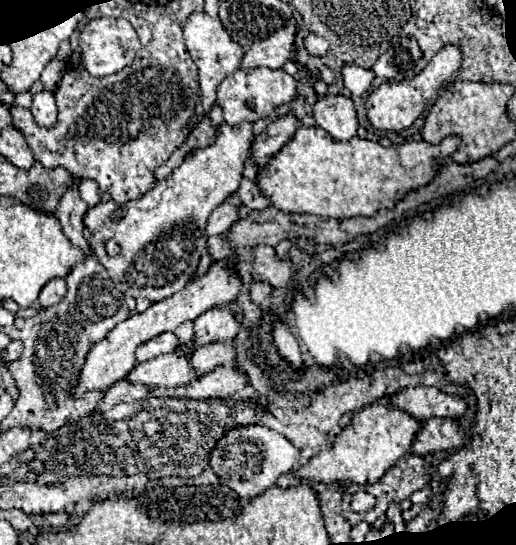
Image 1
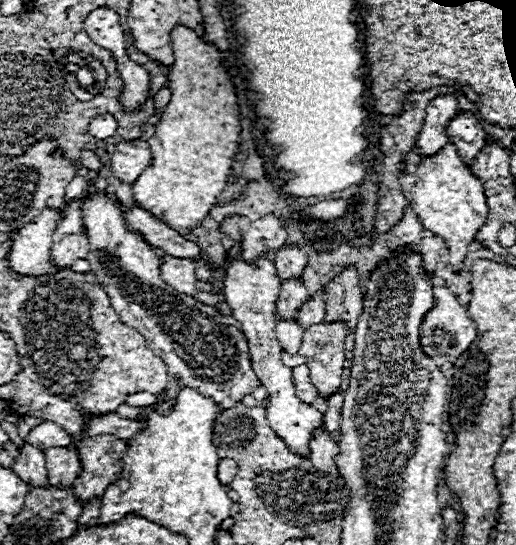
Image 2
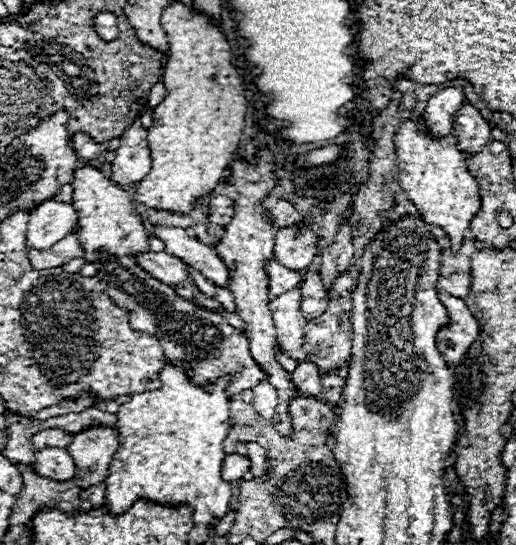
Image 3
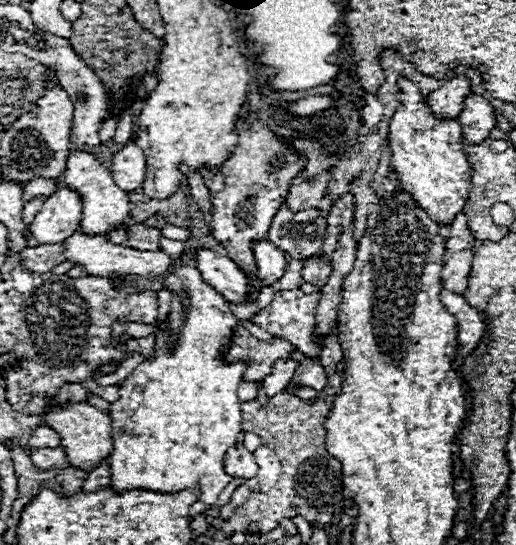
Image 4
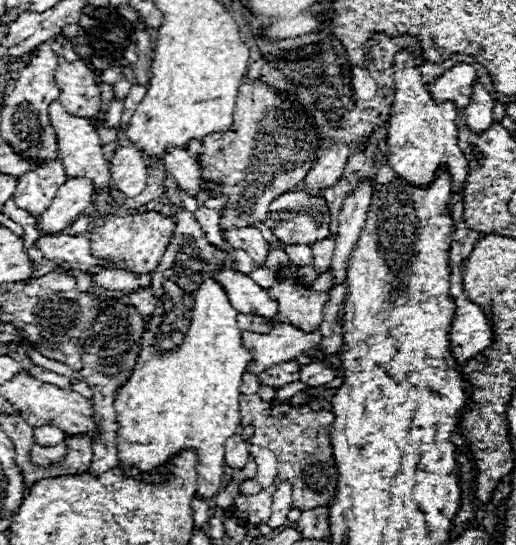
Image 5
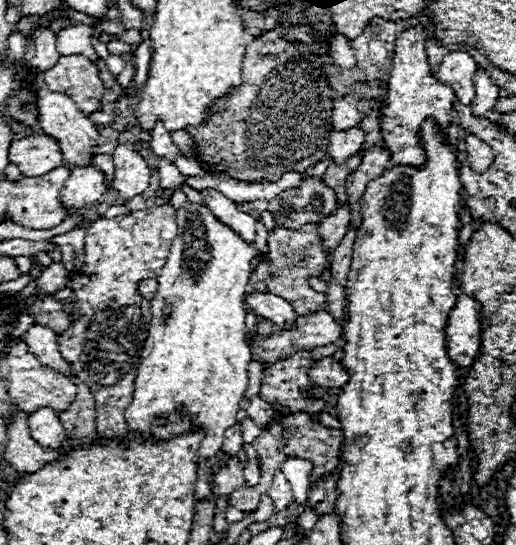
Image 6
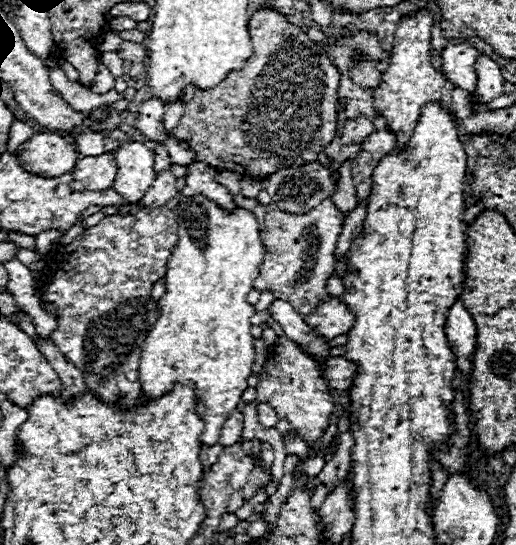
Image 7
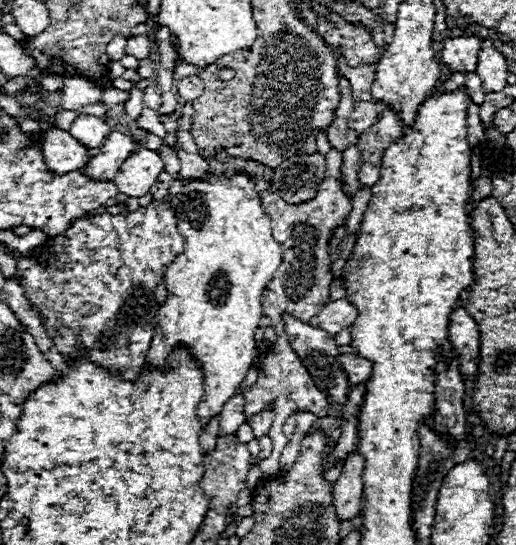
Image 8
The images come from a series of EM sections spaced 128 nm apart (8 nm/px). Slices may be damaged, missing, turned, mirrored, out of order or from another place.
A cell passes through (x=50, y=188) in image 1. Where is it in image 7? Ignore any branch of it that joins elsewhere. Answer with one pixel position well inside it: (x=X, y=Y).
(x=12, y=365)

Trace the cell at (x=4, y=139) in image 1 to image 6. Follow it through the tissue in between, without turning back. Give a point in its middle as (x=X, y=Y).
(x=22, y=453)

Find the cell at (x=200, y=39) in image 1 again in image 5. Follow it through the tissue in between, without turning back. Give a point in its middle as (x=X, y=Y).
(x=77, y=197)

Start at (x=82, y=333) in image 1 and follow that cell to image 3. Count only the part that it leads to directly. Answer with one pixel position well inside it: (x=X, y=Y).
(x=306, y=493)

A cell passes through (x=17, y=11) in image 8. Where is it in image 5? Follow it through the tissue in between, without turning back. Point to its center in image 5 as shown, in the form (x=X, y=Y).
(x=26, y=126)

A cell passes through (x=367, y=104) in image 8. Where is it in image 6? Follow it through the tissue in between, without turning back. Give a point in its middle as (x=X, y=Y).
(x=343, y=144)

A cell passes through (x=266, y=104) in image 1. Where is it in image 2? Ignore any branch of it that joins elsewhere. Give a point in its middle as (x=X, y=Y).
(x=72, y=243)

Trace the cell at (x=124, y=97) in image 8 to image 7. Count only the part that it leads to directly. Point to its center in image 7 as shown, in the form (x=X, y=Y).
(x=80, y=98)

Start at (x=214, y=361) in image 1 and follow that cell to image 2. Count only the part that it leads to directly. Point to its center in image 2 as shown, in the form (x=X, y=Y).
(x=315, y=311)

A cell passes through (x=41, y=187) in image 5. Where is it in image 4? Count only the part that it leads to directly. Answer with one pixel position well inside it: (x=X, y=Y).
(x=42, y=187)

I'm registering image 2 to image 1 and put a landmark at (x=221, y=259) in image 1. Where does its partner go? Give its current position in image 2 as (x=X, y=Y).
(x=235, y=304)

